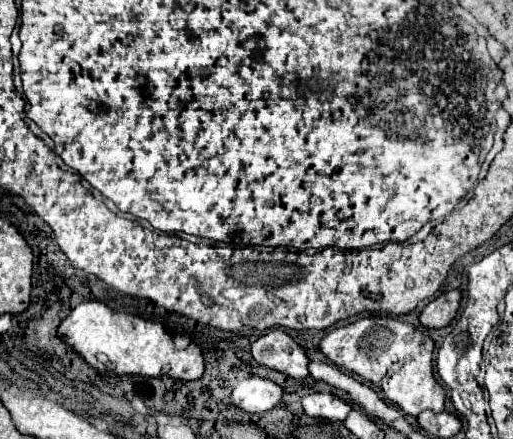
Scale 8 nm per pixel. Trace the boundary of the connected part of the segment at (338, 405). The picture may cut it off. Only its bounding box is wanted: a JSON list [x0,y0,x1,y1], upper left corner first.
[303,393,351,421]

